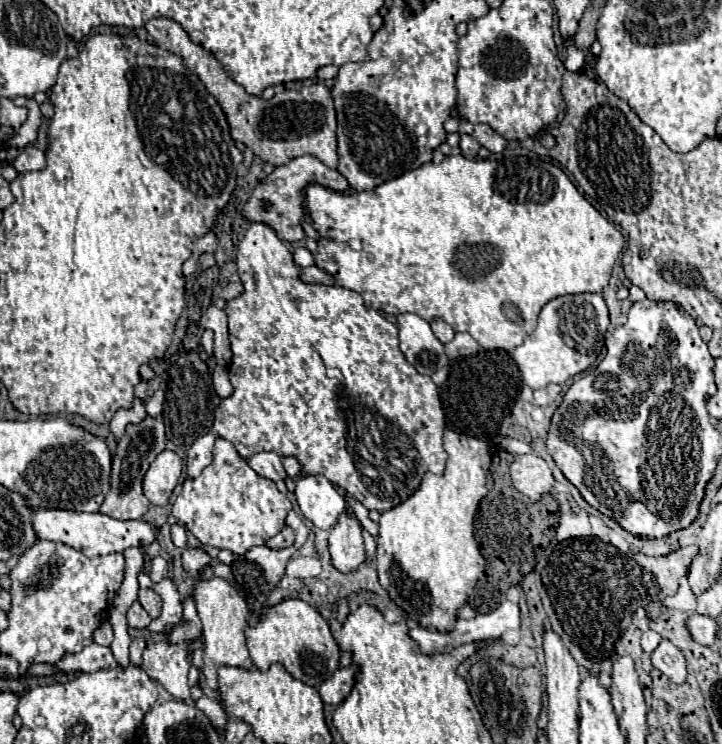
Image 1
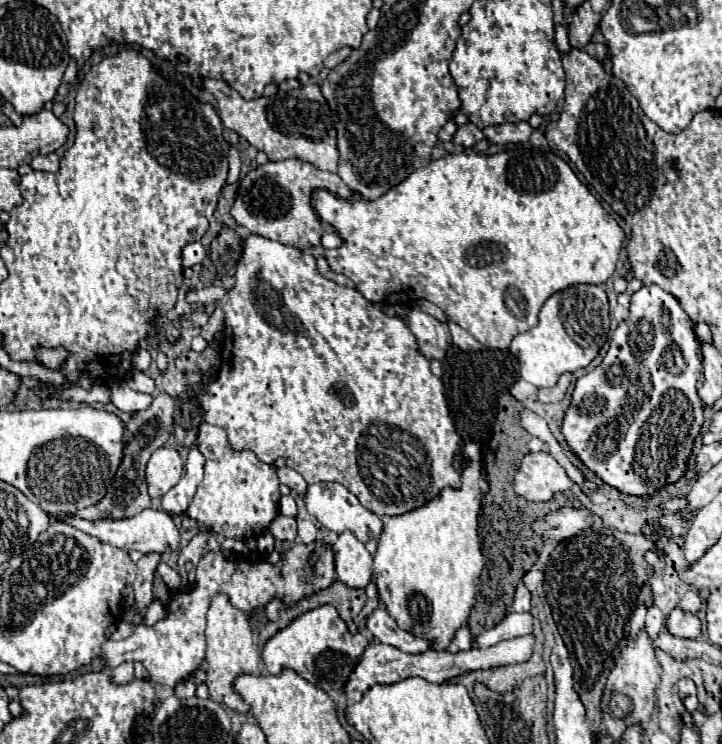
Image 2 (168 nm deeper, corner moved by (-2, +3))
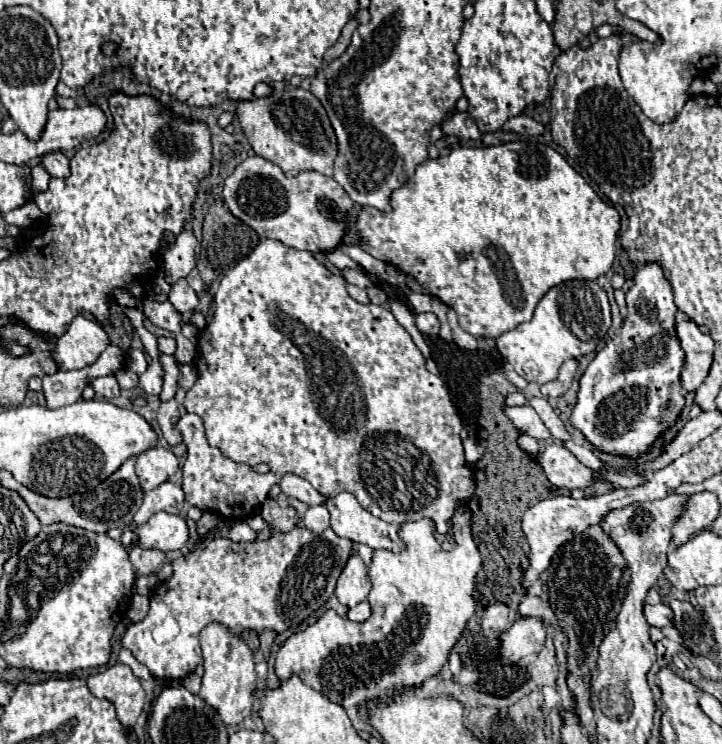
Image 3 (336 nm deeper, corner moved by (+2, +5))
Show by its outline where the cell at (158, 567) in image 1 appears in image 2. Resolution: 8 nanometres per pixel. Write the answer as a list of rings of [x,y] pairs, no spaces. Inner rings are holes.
[[[160,562],[160,564],[158,564],[158,574],[162,576],[162,580],[166,582],[166,586],[168,586],[170,590],[178,590],[178,588],[180,588],[180,576],[178,576],[178,572],[172,570],[168,564]]]

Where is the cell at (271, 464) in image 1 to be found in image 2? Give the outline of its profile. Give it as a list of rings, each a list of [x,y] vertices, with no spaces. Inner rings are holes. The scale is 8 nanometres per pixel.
[[[272,466],[274,468],[274,472],[278,474],[278,478],[280,478],[280,482],[282,484],[286,484],[290,490],[296,490],[298,494],[304,494],[306,492],[306,480],[296,472],[296,470],[292,470],[292,468],[288,468],[288,466],[282,466],[282,468],[276,468],[276,466]]]

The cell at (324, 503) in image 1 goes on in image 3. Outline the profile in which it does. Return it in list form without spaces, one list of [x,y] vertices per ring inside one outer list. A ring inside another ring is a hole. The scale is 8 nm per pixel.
[[[344,492],[326,500],[326,508],[330,512],[330,528],[342,536],[350,538],[356,544],[366,544],[374,550],[392,550],[404,552],[404,542],[398,536],[398,526],[388,524],[368,510],[364,510],[358,500]]]

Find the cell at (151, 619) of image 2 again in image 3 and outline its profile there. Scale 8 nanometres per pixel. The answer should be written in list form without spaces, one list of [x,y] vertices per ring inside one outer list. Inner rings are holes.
[[[134,594],[128,604],[128,618],[130,622],[140,622],[148,614],[148,596]]]

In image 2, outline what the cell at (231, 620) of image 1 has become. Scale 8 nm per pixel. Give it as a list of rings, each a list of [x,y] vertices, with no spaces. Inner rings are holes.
[[[214,594],[208,608],[208,626],[206,626],[206,686],[210,690],[210,698],[216,702],[224,702],[228,708],[236,712],[248,712],[244,700],[234,692],[232,682],[240,674],[260,674],[260,650],[252,640],[252,630],[246,614],[232,606],[226,594]]]

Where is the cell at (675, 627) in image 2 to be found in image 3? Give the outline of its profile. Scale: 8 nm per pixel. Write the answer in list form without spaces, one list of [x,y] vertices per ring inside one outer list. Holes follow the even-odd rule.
[[[644,604],[644,618],[648,620],[650,626],[664,628],[672,626],[672,610],[668,610],[668,604]]]

